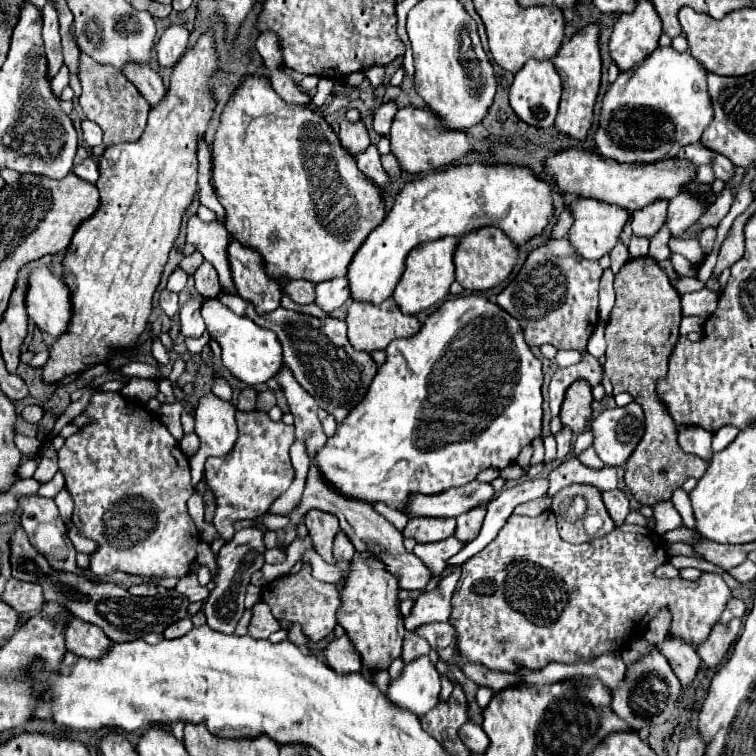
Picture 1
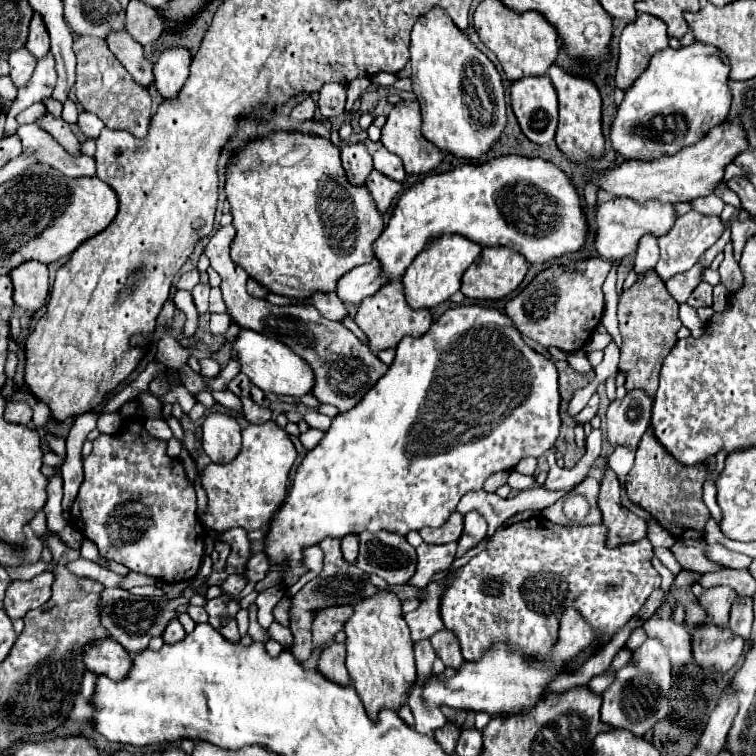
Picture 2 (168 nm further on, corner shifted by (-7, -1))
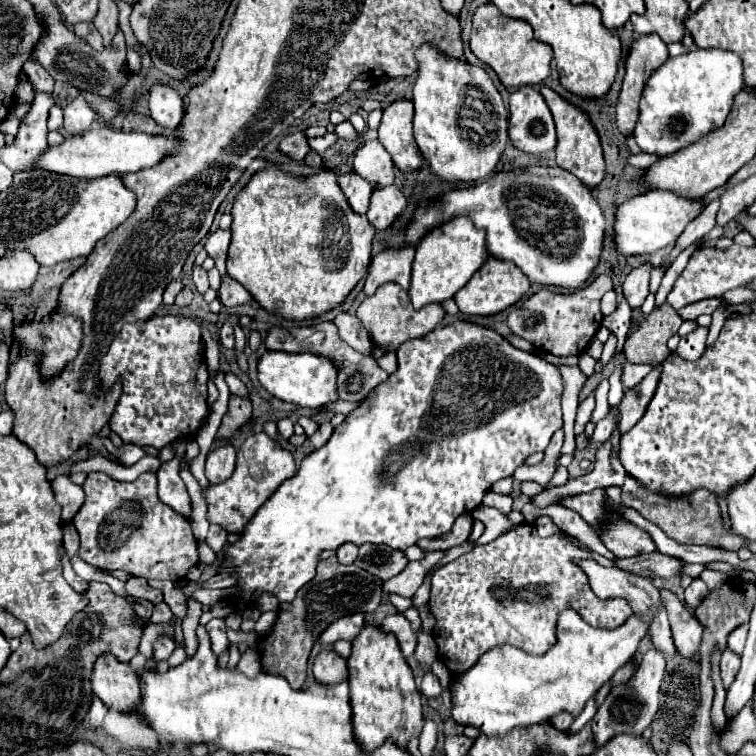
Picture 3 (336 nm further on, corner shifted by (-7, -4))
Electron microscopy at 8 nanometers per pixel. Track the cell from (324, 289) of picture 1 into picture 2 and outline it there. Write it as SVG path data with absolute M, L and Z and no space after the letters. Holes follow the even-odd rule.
M373 259L371 263L355 267L345 277L341 277L337 285L337 295L343 303L361 303L363 299L375 295L387 283L389 279L387 275L383 275L379 261Z

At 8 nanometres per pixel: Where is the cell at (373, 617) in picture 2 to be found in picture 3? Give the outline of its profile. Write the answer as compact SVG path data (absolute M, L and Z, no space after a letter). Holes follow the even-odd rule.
M365 624L361 634L351 642L349 688L353 708L353 732L365 750L381 746L387 738L395 738L399 746L407 746L411 736L419 736L423 728L421 694L415 686L413 672L403 658L395 634L383 632L379 626Z

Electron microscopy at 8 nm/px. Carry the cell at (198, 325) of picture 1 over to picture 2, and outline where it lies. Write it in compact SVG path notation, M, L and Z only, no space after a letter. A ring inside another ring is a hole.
M197 283L197 285L193 287L193 299L195 299L197 311L199 311L201 315L207 313L207 309L209 309L209 285Z

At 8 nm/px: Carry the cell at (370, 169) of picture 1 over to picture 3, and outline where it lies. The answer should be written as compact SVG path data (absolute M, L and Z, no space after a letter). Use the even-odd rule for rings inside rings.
M397 186L373 190L367 218L379 232L383 232L403 212L405 204L405 196Z

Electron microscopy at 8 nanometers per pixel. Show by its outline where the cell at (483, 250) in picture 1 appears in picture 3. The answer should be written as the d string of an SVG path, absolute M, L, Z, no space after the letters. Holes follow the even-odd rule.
M489 258L481 270L475 272L475 276L453 296L459 310L465 314L477 314L477 316L491 316L497 314L513 304L517 304L527 292L529 292L531 282L527 276L513 264L513 262L503 262L497 258Z

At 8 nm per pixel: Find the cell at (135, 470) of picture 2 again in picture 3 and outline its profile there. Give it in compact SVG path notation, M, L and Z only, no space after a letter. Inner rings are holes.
M89 472L85 484L85 502L73 518L73 526L79 532L81 548L79 554L85 562L103 570L125 570L145 580L171 580L179 582L199 562L197 540L191 530L191 522L163 504L157 496L157 474L145 472L135 482L117 482L105 472Z

